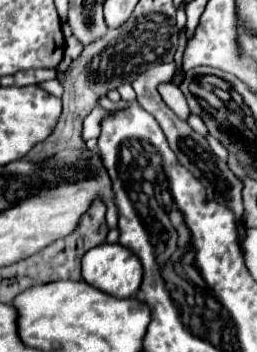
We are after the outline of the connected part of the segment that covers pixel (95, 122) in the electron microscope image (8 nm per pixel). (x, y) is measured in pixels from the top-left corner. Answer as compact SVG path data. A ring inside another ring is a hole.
M96 107L84 121L84 139L98 139L100 135L100 129L102 129L102 119L108 119L110 115L114 115L114 111L108 111L108 109L102 109L102 107Z

